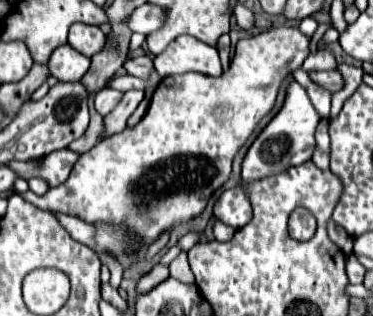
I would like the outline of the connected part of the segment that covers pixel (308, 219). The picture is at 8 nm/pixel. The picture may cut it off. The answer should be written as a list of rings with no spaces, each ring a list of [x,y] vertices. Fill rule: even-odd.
[[[296,208],[289,217],[288,232],[293,239],[307,241],[313,237],[316,228],[313,215],[304,208]]]

